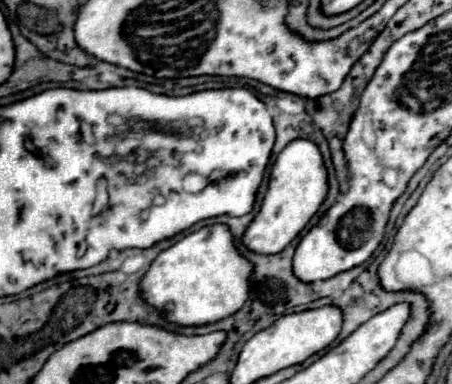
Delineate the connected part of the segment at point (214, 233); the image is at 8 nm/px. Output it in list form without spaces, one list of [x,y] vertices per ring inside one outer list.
[[[212,224],[184,236],[172,248],[160,252],[150,270],[144,274],[140,290],[144,300],[162,310],[170,322],[180,326],[202,326],[228,318],[244,306],[244,300],[248,300],[248,276],[252,276],[252,264],[248,264],[248,260],[244,260],[244,256],[234,246],[230,228],[226,224]]]

